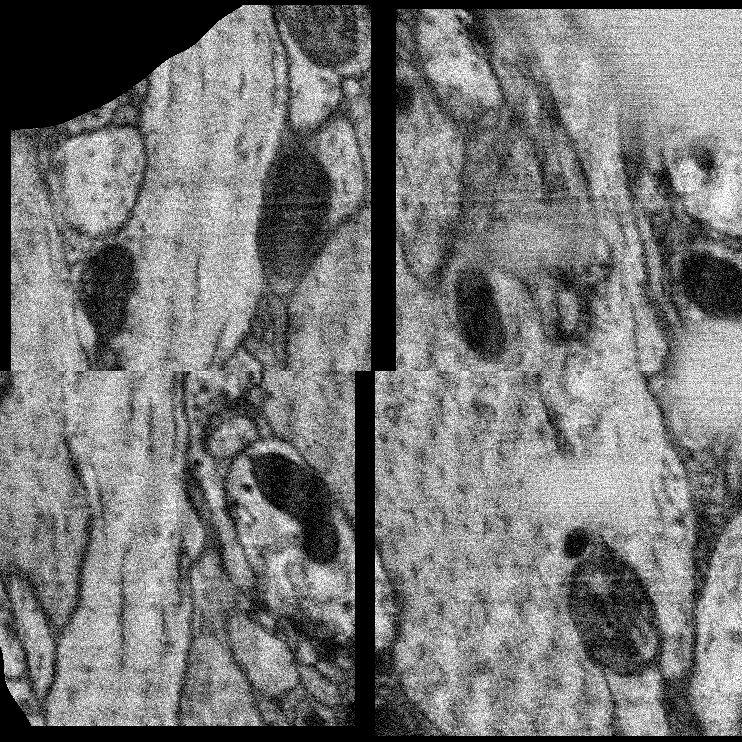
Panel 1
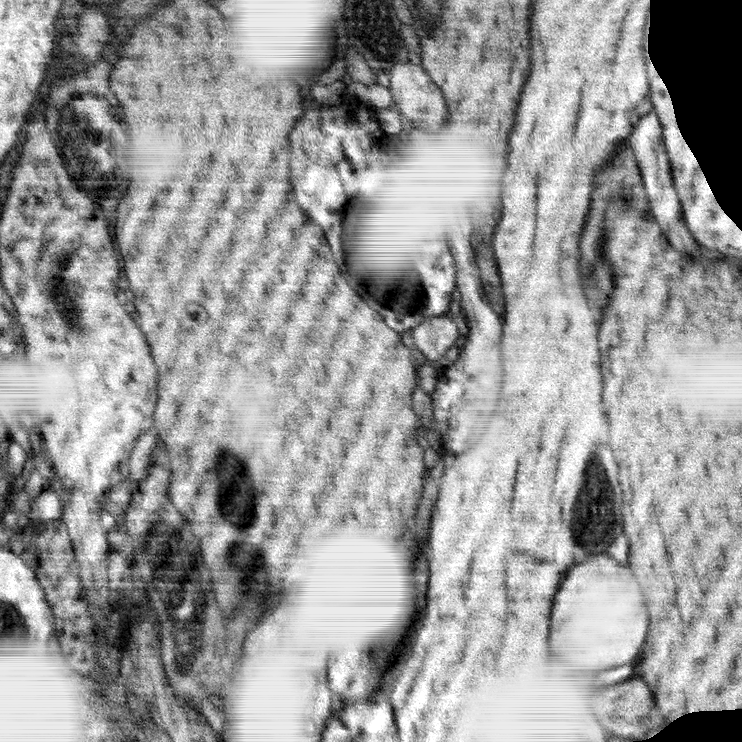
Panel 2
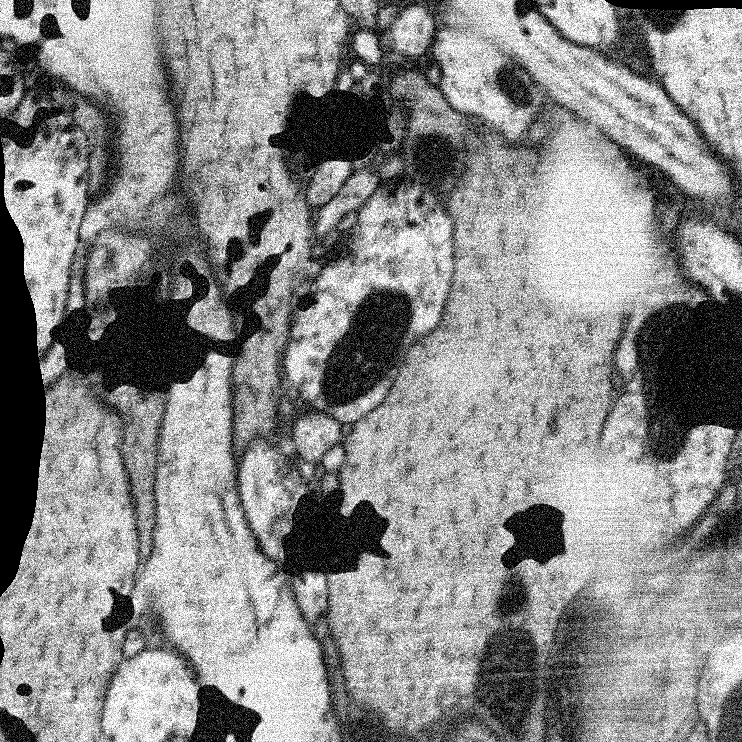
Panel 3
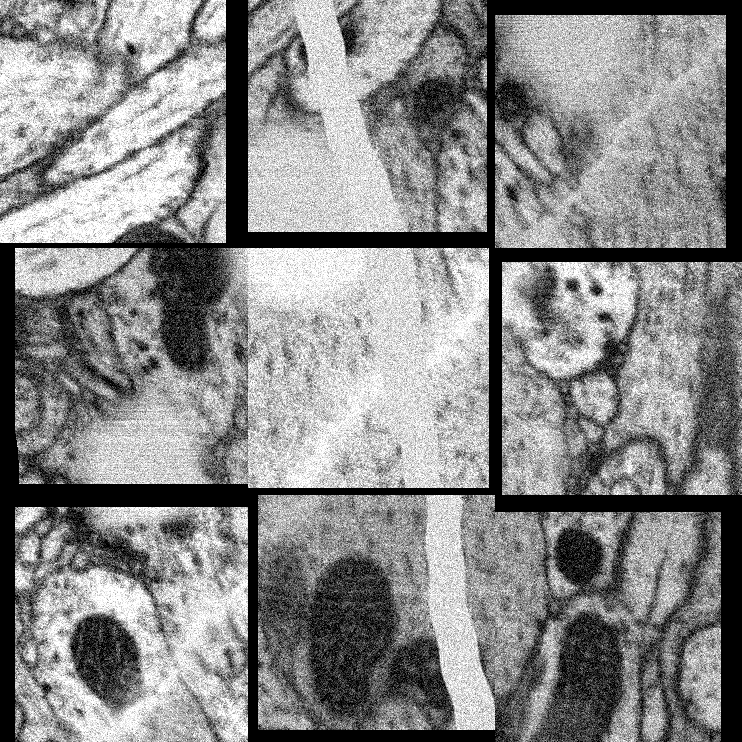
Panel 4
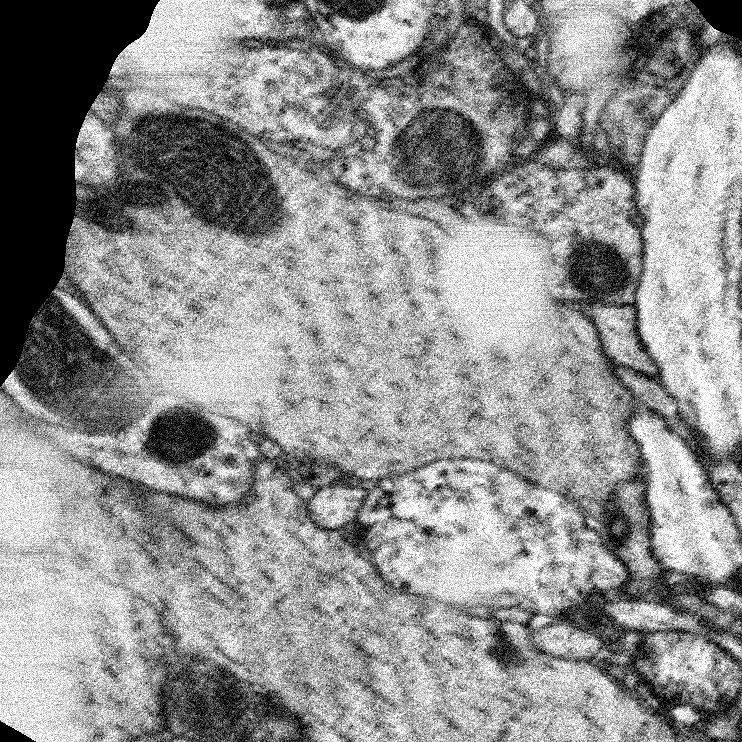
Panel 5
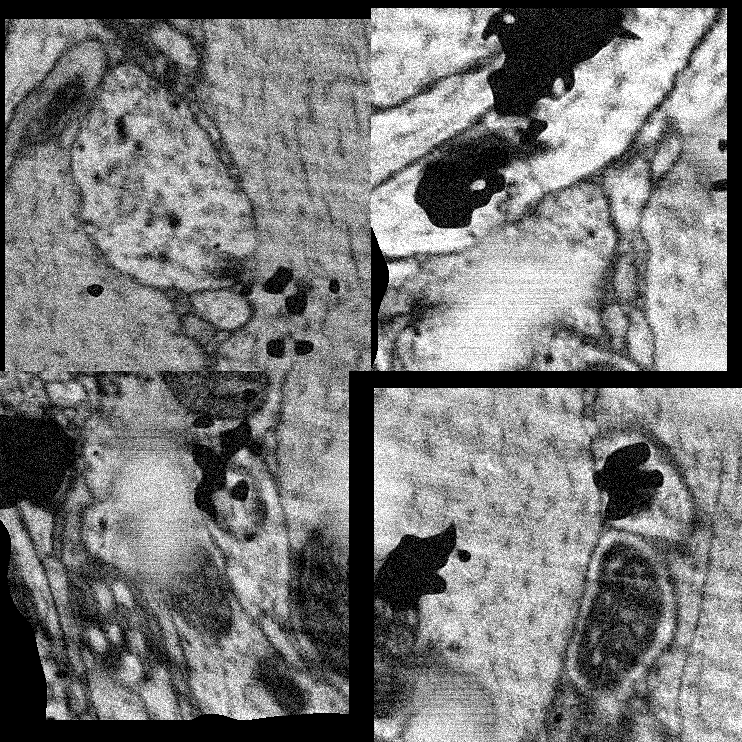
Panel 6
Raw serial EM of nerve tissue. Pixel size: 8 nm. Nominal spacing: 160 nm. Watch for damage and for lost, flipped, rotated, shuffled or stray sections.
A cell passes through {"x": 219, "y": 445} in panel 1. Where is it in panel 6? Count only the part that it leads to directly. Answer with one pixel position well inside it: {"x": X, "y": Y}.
{"x": 227, "y": 309}

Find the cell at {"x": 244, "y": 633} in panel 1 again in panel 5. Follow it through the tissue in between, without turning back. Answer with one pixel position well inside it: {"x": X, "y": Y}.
{"x": 563, "y": 640}

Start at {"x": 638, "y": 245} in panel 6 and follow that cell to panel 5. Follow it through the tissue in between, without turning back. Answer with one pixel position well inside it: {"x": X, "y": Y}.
{"x": 615, "y": 327}

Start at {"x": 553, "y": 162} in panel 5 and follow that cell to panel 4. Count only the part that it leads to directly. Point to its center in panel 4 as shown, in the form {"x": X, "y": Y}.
{"x": 92, "y": 326}

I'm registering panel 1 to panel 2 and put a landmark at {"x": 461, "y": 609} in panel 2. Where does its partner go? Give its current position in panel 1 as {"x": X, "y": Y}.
{"x": 228, "y": 186}

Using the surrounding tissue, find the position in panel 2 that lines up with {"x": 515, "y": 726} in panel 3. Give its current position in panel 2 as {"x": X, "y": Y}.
{"x": 242, "y": 638}

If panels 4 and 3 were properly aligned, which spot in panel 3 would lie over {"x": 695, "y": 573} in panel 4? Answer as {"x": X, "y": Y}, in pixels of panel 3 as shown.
{"x": 173, "y": 595}

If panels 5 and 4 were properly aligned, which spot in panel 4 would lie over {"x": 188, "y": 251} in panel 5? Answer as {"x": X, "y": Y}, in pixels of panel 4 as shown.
{"x": 424, "y": 624}

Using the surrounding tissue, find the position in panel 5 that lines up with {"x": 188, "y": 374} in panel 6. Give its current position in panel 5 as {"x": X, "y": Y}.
{"x": 455, "y": 137}

